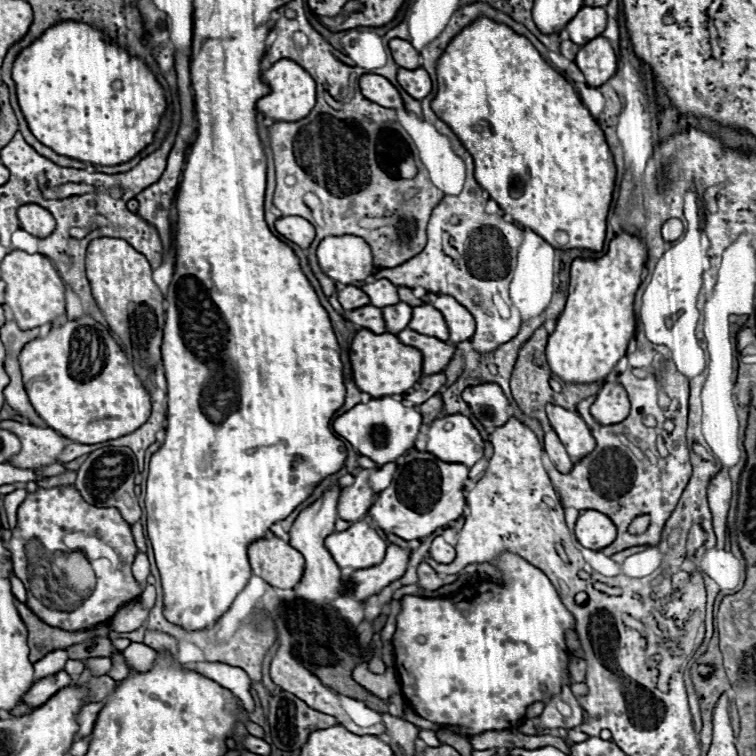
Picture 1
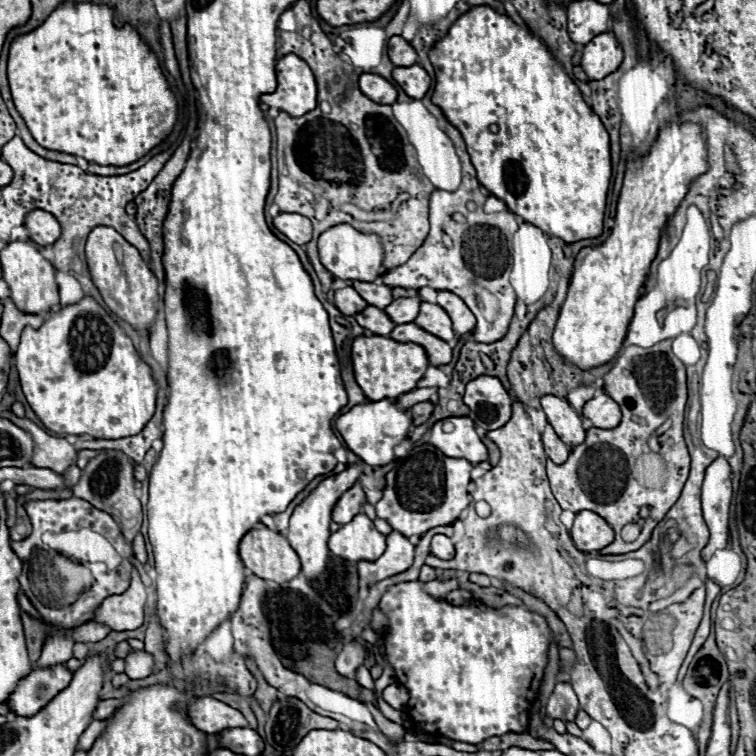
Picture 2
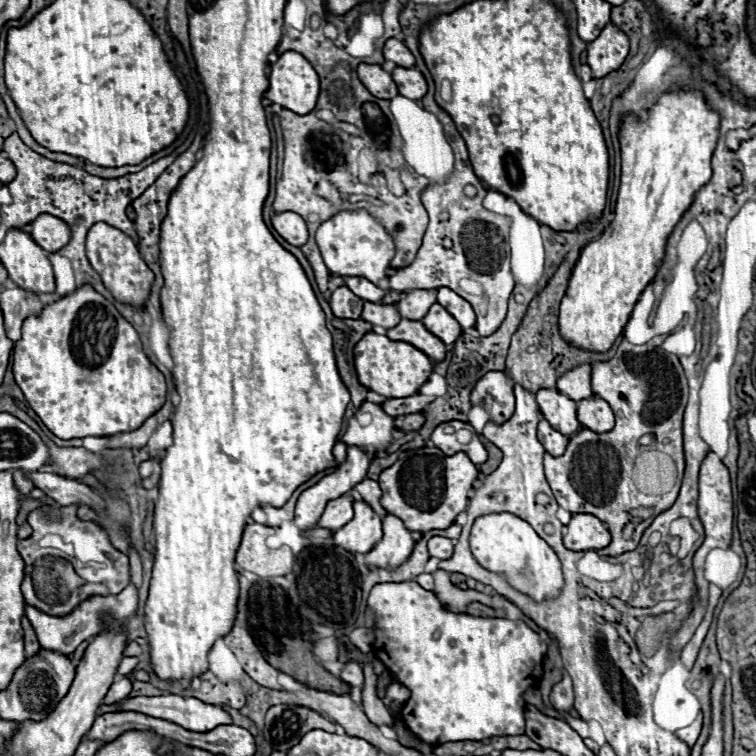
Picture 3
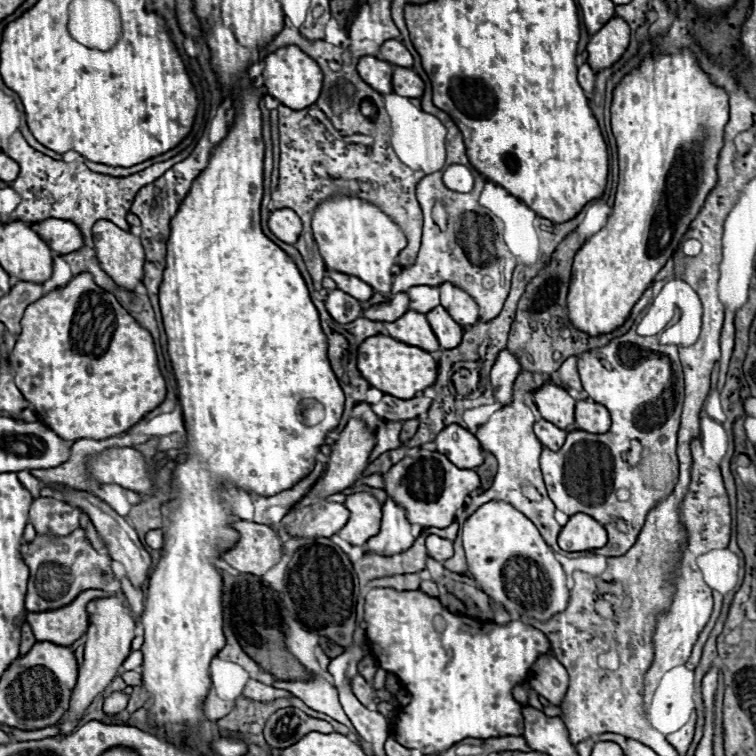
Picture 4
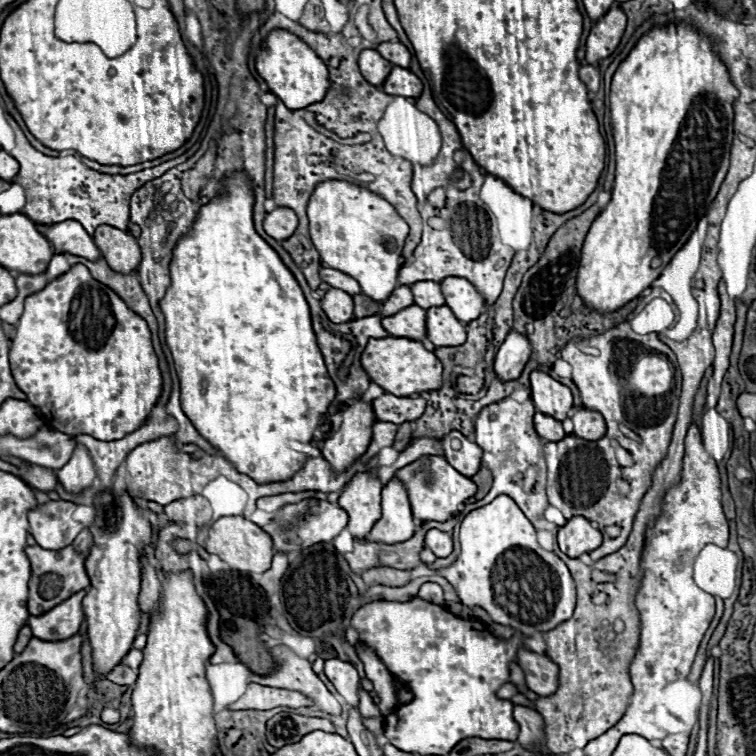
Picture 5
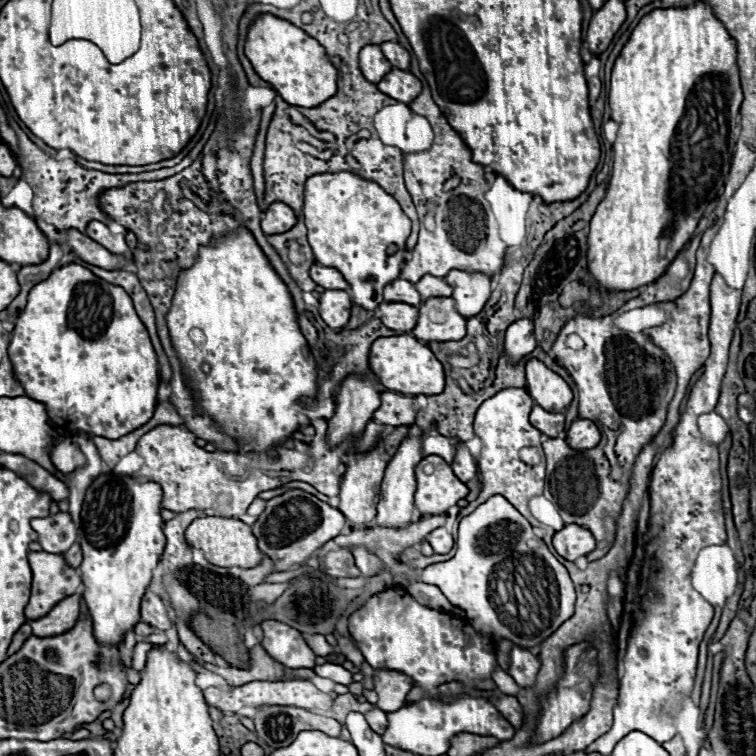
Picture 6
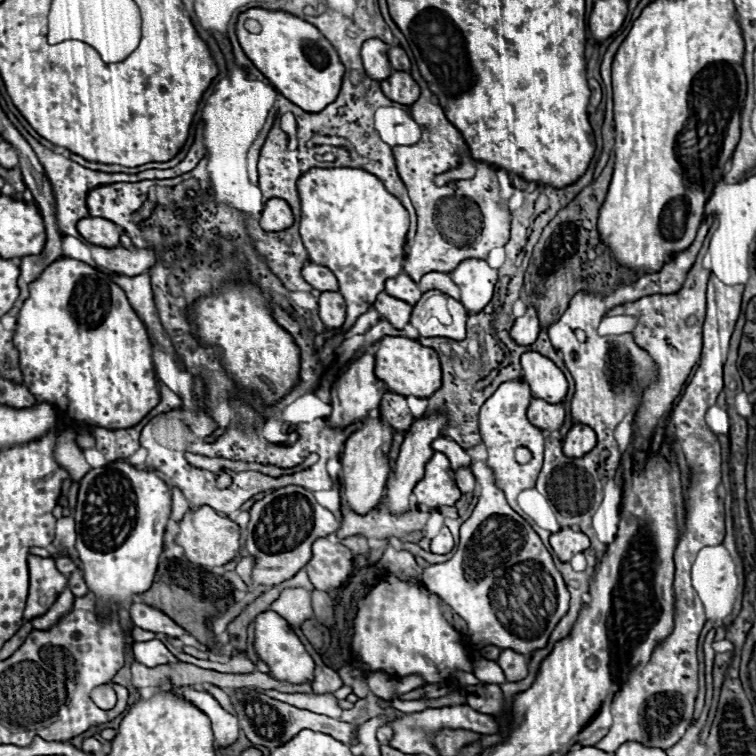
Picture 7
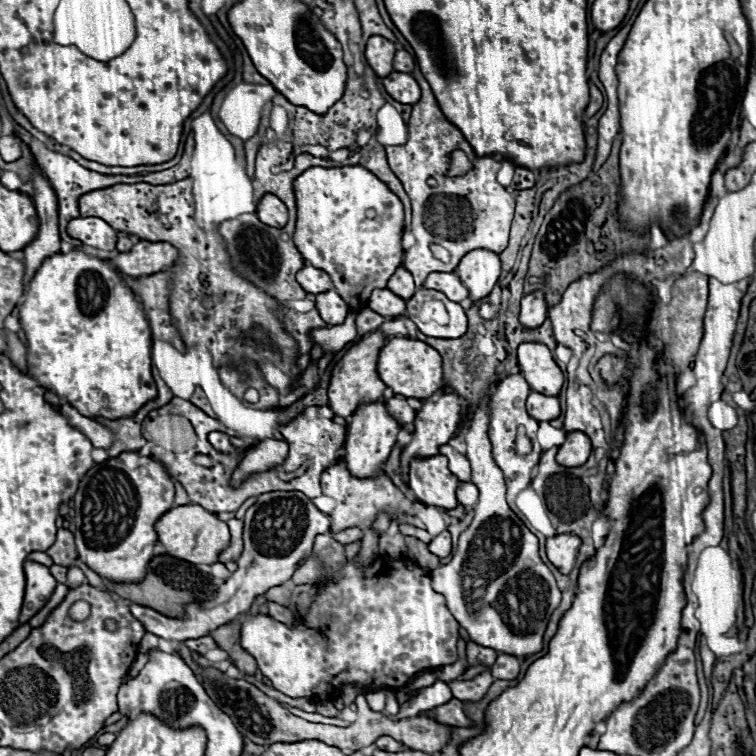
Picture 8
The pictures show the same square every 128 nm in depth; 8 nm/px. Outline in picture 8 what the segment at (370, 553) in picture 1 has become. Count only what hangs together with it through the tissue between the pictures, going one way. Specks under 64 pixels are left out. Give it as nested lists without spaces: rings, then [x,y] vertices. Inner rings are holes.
[[[368,402],[362,404],[348,424],[348,436],[344,442],[344,462],[352,476],[356,478],[374,478],[382,472],[384,462],[392,446],[396,444],[396,434],[400,432],[400,424],[386,412],[384,402]]]

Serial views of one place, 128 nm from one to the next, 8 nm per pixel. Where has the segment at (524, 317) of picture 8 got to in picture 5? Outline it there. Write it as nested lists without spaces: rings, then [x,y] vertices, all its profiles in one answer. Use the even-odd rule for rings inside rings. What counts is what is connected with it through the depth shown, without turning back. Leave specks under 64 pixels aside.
[[[510,332],[494,358],[494,372],[500,376],[502,382],[518,380],[530,358],[530,352],[532,346],[526,340],[526,336],[518,332]]]

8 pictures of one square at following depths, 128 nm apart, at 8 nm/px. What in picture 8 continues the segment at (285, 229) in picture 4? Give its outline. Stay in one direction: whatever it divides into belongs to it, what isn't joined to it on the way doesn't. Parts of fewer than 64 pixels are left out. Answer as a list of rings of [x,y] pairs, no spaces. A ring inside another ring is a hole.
[[[266,194],[258,202],[256,214],[258,214],[260,222],[264,222],[266,226],[272,226],[272,228],[284,228],[284,224],[288,222],[288,210],[286,210],[284,202],[278,200],[274,194]]]

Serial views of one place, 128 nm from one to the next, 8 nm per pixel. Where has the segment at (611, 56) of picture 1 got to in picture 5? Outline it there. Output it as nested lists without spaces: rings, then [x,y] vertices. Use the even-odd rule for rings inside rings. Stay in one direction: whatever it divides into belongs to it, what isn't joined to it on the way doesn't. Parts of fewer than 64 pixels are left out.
[[[614,6],[610,8],[590,30],[586,40],[586,62],[596,66],[600,60],[608,58],[620,44],[626,28],[626,14]]]

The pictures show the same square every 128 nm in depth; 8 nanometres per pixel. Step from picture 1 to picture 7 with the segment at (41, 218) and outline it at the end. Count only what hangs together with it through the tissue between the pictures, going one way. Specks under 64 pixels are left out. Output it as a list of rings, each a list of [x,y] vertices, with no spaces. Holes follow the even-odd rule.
[[[88,244],[88,246],[90,246],[92,258],[98,264],[98,268],[116,272],[116,274],[124,274],[124,276],[138,276],[146,272],[158,258],[154,250],[128,250],[122,246],[102,248],[94,244]]]

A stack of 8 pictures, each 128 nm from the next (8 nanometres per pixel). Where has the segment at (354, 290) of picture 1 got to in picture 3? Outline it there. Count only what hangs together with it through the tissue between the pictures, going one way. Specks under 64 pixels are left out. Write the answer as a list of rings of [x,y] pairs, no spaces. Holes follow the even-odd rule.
[[[340,286],[332,292],[332,298],[330,298],[330,306],[332,306],[332,312],[334,316],[338,318],[350,318],[350,320],[358,320],[360,318],[360,312],[362,312],[362,306],[364,306],[364,300],[360,300],[356,294],[352,294],[348,288]]]

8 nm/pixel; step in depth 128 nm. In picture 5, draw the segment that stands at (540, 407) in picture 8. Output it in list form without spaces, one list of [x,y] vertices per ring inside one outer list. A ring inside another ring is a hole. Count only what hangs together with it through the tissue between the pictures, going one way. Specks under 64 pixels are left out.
[[[536,412],[536,416],[534,416],[534,426],[536,426],[538,436],[548,440],[548,442],[558,442],[566,436],[566,432],[562,430],[560,420],[554,420],[552,416],[544,416],[540,412]]]

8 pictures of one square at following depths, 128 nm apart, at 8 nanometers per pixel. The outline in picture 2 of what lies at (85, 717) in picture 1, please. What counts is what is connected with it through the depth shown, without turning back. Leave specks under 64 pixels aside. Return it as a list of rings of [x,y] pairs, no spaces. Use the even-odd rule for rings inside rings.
[[[110,698],[110,700],[100,700],[98,706],[96,706],[96,712],[92,714],[92,720],[106,720],[118,706],[122,706],[122,702],[124,702],[124,700],[114,700],[114,698]]]

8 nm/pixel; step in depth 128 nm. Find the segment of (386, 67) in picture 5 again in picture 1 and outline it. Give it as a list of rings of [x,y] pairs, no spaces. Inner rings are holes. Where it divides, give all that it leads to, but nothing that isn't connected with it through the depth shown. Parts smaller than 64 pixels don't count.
[[[364,74],[360,78],[360,88],[362,88],[362,94],[368,100],[372,100],[372,102],[384,106],[384,108],[392,108],[392,110],[404,108],[404,102],[400,98],[400,92],[384,76]]]

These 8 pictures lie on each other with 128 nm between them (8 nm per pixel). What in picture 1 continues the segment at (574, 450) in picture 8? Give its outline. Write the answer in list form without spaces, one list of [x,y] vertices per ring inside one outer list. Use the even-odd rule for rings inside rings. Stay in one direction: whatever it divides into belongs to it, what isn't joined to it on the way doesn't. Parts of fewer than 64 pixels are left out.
[[[608,380],[590,408],[592,416],[600,424],[618,424],[630,414],[630,400],[624,386],[616,380]]]

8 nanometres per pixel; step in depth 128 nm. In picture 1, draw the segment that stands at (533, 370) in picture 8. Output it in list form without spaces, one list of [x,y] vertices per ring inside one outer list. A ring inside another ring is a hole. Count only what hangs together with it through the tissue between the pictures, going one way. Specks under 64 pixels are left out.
[[[548,404],[546,412],[548,412],[554,432],[560,436],[562,444],[566,446],[568,454],[572,456],[572,462],[582,460],[584,456],[588,456],[588,452],[592,452],[592,448],[596,448],[596,440],[590,432],[588,424],[576,412],[570,412],[570,410],[566,410],[562,406],[554,406],[554,404]]]

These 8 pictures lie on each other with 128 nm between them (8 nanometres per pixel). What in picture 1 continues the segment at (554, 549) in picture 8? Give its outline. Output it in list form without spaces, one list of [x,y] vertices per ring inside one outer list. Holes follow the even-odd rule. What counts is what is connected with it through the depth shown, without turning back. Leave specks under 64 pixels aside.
[[[584,510],[578,516],[578,522],[574,526],[576,538],[584,548],[602,550],[616,538],[616,526],[608,516],[596,510]]]

